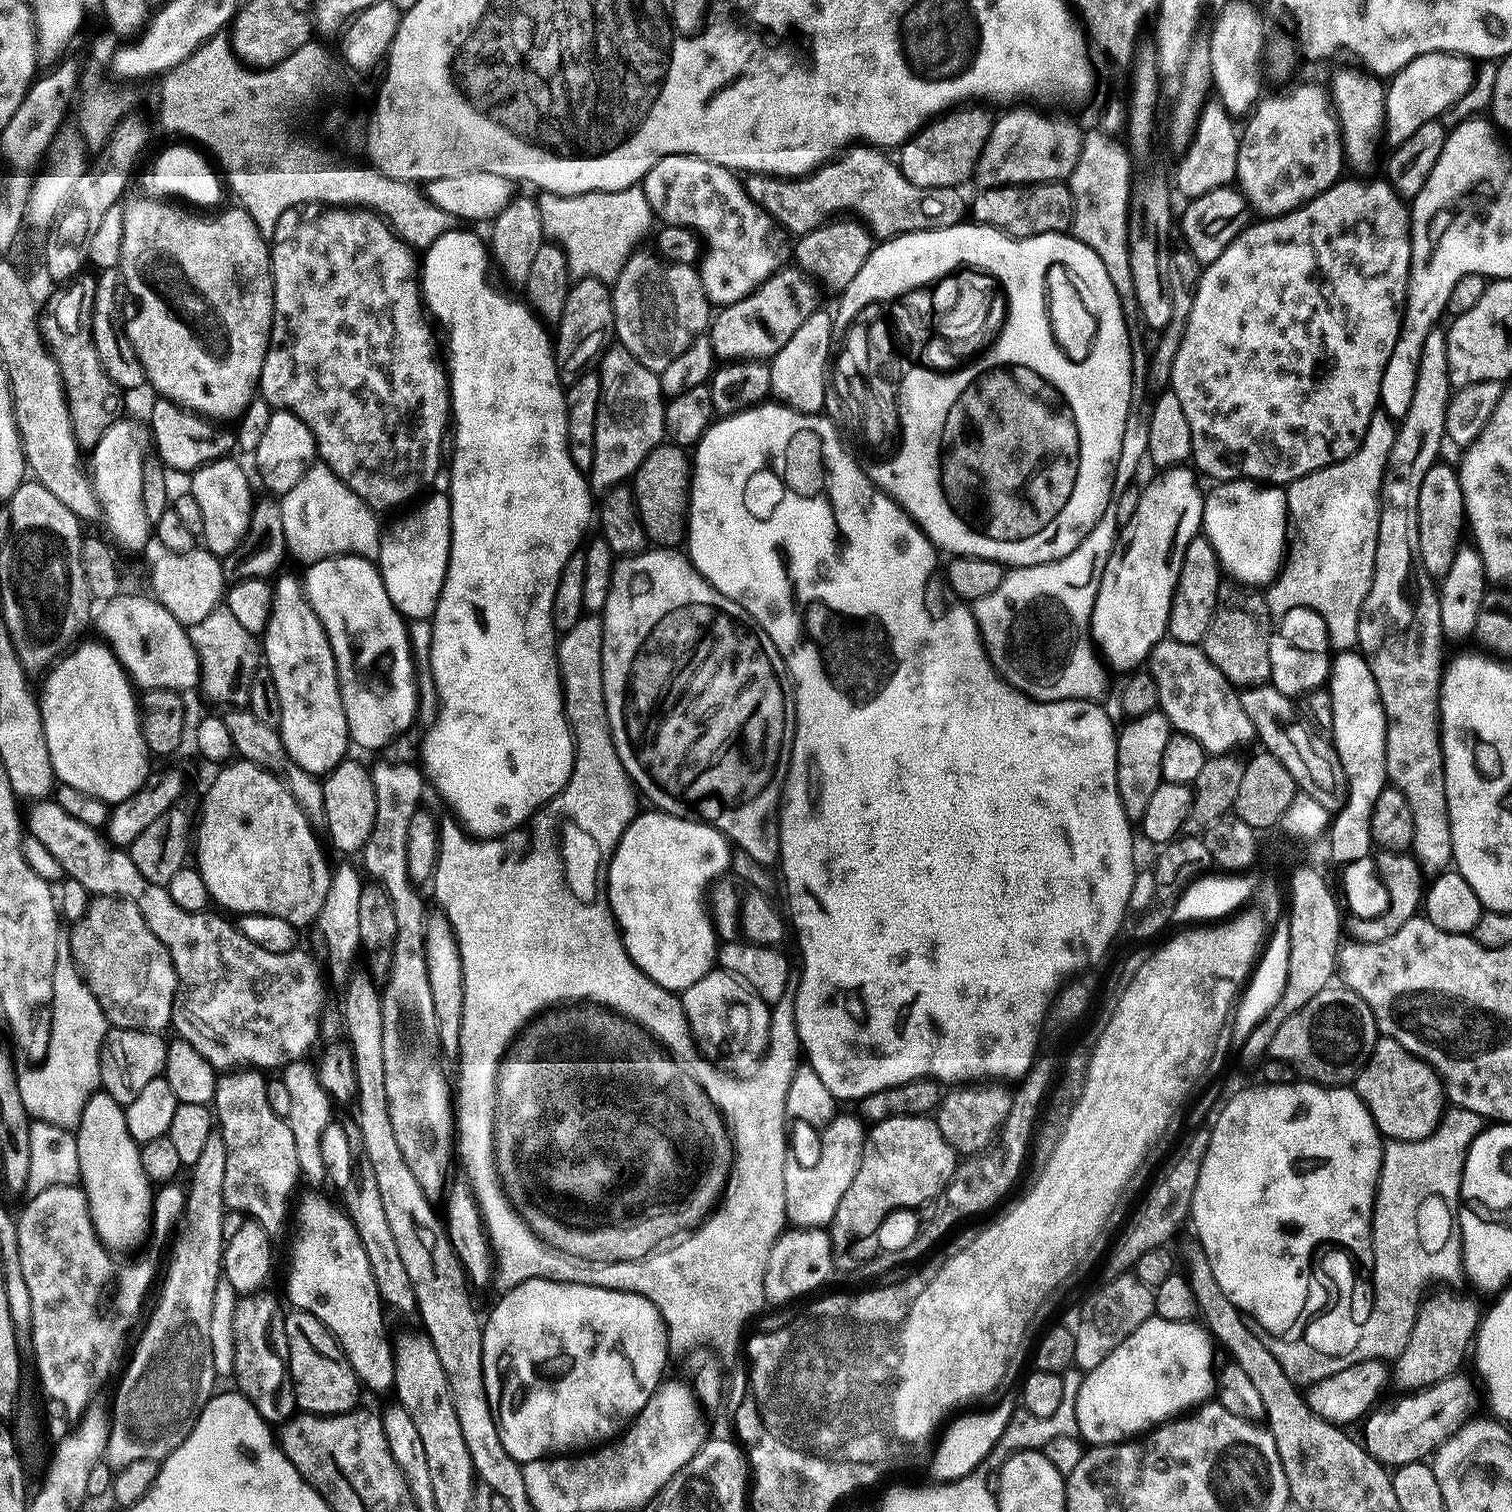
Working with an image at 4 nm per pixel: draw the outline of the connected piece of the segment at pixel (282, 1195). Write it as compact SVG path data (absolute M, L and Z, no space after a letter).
M228 1070L217 1075L214 1116L226 1144L222 1198L230 1202L231 1211L247 1214L269 1234L276 1234L284 1224L284 1215L289 1215L292 1191L302 1175L288 1121L274 1114L266 1102L267 1085L260 1070Z

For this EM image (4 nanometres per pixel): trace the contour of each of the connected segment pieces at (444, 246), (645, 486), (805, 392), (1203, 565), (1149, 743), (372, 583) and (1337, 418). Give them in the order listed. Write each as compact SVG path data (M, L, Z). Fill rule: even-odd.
M451 231L442 234L439 238L430 245L422 256L422 294L425 298L425 303L429 309L440 318L441 322L448 327L448 348L446 344L446 367L450 373L450 416L454 421L454 435L456 452L450 459L450 469L452 471L452 488L450 491L450 499L452 502L452 545L450 546L450 558L448 559L448 569L446 570L446 578L442 586L442 594L438 598L438 606L432 615L432 645L430 646L430 658L428 666L430 669L430 677L432 676L432 684L436 687L436 696L440 699L440 709L436 712L436 721L432 724L432 729L424 736L424 764L422 763L422 772L426 777L427 783L432 784L440 791L440 796L446 803L452 807L452 812L457 821L462 825L465 832L473 837L481 840L491 840L493 838L503 837L503 832L508 832L511 828L516 828L520 823L531 821L532 815L544 807L548 801L554 799L556 795L566 786L568 780L572 776L572 763L576 757L576 746L572 742L572 730L568 723L568 718L564 714L564 690L560 678L560 661L558 659L558 633L556 627L552 624L552 603L554 602L554 590L558 586L558 578L562 574L562 570L566 566L568 559L574 555L581 547L580 539L584 536L584 531L588 528L588 523L593 523L594 520L594 493L590 487L589 481L586 479L585 473L578 470L578 466L572 464L570 458L570 450L568 449L568 398L566 395L565 385L560 385L562 381L562 373L556 366L556 357L554 355L553 341L544 334L545 327L538 321L536 315L528 305L524 302L512 302L495 292L488 285L488 274L485 269L490 266L489 249L486 247L485 241L482 239L472 241L467 240L464 236L455 236ZM548 408L560 408L560 412L552 413Z
M660 444L642 462L634 477L636 509L640 511L640 524L653 545L676 548L683 545L688 530L688 501L692 491L690 456L680 445Z
M817 310L810 314L810 318L806 318L806 322L802 322L802 326L798 326L798 330L794 330L794 335L790 337L790 342L786 342L786 346L782 346L782 350L778 350L778 354L773 356L768 369L770 370L770 386L772 387L771 395L775 397L781 404L785 404L788 408L792 408L795 412L811 412L819 413L820 408L824 404L824 399L828 396L828 375L830 369L828 367L828 355L830 354L830 338L832 335L833 313L830 311L823 312Z
M1198 534L1190 542L1190 546L1186 546L1186 554L1182 558L1182 570L1178 574L1178 582L1172 595L1167 631L1171 639L1187 644L1200 644L1203 641L1216 609L1221 583L1222 569L1214 546L1207 536Z
M1159 710L1131 717L1127 723L1125 728L1119 729L1116 738L1116 781L1126 818L1130 822L1139 822L1146 814L1146 805L1154 790L1158 790L1162 782L1162 753L1166 751L1166 742L1170 742L1174 729Z
M328 556L307 565L302 587L308 604L318 614L318 622L326 630L330 650L336 663L340 697L346 714L348 738L360 748L384 748L395 736L400 736L416 716L416 680L412 648L408 643L405 617L390 602L379 567L362 556Z
M1341 178L1293 212L1257 221L1257 224L1249 223L1244 227L1232 239L1230 246L1226 246L1226 250L1222 250L1222 254L1218 254L1218 258L1214 258L1214 262L1201 271L1204 273L1196 288L1194 284L1192 304L1188 306L1188 321L1174 358L1170 390L1186 413L1186 422L1190 422L1190 460L1201 473L1204 471L1212 482L1243 478L1268 486L1287 486L1314 470L1354 454L1370 426L1370 418L1378 411L1382 374L1386 370L1386 362L1390 362L1390 350L1394 350L1394 342L1398 342L1400 321L1404 318L1404 298L1408 295L1412 249L1410 208L1388 185L1387 179L1359 184L1356 180Z

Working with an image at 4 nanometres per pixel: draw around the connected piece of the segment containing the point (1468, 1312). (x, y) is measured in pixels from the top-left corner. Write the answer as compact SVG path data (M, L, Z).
M1444 1292L1441 1296L1429 1295L1421 1303L1414 1330L1410 1330L1410 1342L1402 1350L1402 1354L1396 1357L1392 1368L1392 1380L1401 1389L1404 1394L1415 1394L1422 1388L1429 1388L1432 1384L1437 1384L1447 1380L1449 1376L1457 1375L1461 1371L1460 1363L1464 1360L1464 1355L1469 1355L1470 1345L1480 1327L1482 1319L1481 1313L1476 1313L1476 1304L1472 1300L1467 1300L1464 1296L1451 1296L1450 1293Z

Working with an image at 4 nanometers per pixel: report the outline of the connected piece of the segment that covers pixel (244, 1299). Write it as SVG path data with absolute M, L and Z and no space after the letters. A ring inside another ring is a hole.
M268 1290L249 1292L235 1301L234 1348L230 1357L232 1368L236 1371L235 1387L252 1402L254 1410L258 1410L258 1414L262 1414L262 1418L272 1426L279 1426L285 1420L291 1420L297 1411L295 1396L286 1390L288 1347L284 1333L284 1317L285 1313L280 1312L279 1302Z

